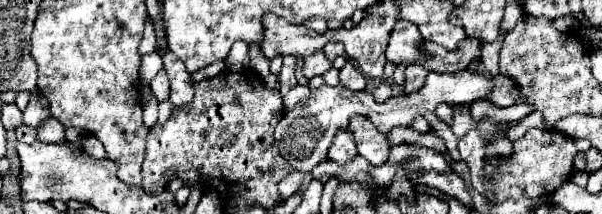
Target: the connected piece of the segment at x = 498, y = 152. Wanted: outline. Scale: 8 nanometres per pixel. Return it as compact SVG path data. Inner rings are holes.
M500 136L500 138L496 138L494 142L490 142L488 144L488 148L486 148L486 158L504 158L504 156L508 156L512 152L512 142L508 142L508 140L504 140L504 136Z

